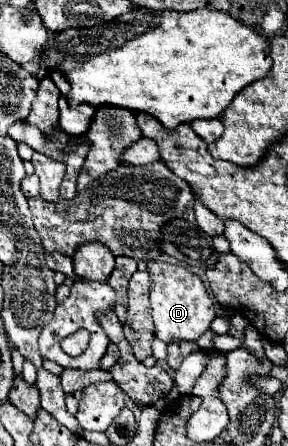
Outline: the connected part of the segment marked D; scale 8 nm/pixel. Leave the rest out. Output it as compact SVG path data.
M148 262L150 282L150 302L152 302L152 318L156 324L156 338L162 342L174 340L190 340L196 342L216 318L216 304L210 298L204 282L186 270L184 266L168 264L168 262Z

